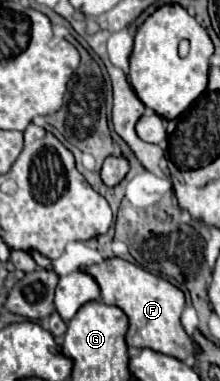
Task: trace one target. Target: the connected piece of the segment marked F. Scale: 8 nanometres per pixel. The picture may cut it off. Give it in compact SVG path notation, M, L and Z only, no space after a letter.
M105 258L101 264L83 266L83 272L95 278L103 292L103 302L109 306L117 306L125 312L129 318L129 328L125 334L127 346L133 348L151 348L155 352L175 356L179 360L185 360L187 356L193 356L193 340L185 334L179 316L185 308L185 298L179 288L169 284L167 280L143 270L137 264L131 264L123 258Z

